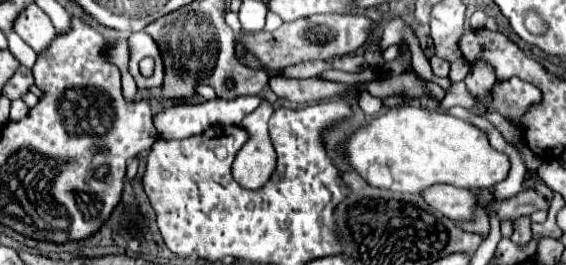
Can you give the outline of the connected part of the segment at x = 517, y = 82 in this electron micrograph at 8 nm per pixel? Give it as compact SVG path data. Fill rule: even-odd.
M517 77L505 81L505 83L497 83L493 87L493 103L491 107L497 109L505 119L509 119L511 123L519 123L519 117L523 115L523 111L541 101L541 91L531 85L525 83Z

